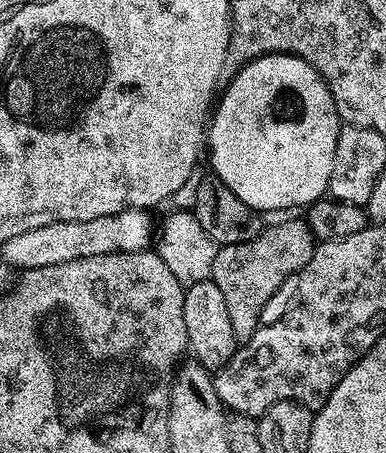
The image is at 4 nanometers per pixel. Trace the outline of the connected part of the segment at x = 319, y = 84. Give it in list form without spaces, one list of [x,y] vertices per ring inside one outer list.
[[[273,52],[247,61],[233,76],[236,77],[228,85],[223,85],[206,128],[206,160],[208,156],[211,171],[226,182],[226,186],[230,186],[234,195],[242,198],[253,213],[303,209],[312,205],[328,191],[330,170],[334,166],[334,146],[338,146],[342,127],[328,83],[314,66],[287,52]]]

